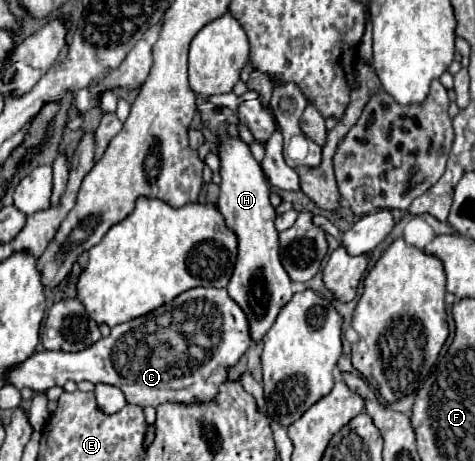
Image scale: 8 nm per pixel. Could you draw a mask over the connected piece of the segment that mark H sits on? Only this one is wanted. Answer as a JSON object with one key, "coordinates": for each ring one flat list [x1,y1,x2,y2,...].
{"coordinates":[[200,102,198,110,202,114,202,120,206,126,220,136,220,200,218,210,222,212,226,226,236,234,238,238,238,258,234,264,232,278,228,282,228,294,230,298,242,308,242,312,248,318,250,326,250,338,252,344,260,342,266,332,276,322,278,312,284,308,284,304,294,296,292,282,286,274,286,270,280,264,278,254,278,232,274,228,274,206,270,204,270,188,264,180,260,164,254,160,248,144,240,138,230,138,226,134,226,118,220,112,214,112,218,106,210,102]]}

